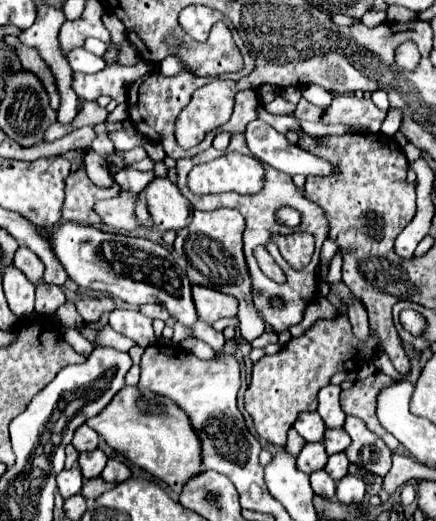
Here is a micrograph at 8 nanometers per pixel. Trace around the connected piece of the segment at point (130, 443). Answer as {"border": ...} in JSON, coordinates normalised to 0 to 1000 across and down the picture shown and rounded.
{"border":[[[314,741],[278,745],[278,752],[268,752],[250,779],[218,802],[204,802],[200,814],[222,833],[232,833],[259,864],[278,868],[319,898],[383,925],[383,933],[401,948],[411,948],[438,917],[466,906],[461,841],[447,829],[433,798],[397,768],[365,760],[337,745],[328,745],[328,756]]]}

